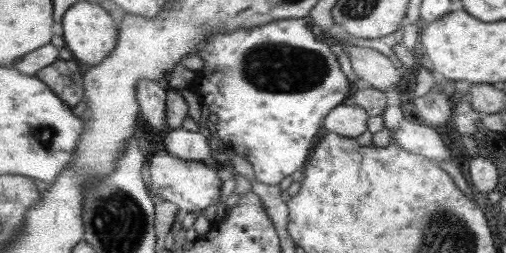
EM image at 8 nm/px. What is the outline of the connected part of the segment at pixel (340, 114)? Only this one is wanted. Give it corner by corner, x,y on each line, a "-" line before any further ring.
342,104
330,110
322,127
327,133
334,132
340,136
357,137
368,130
367,120
369,117
370,115
360,106

